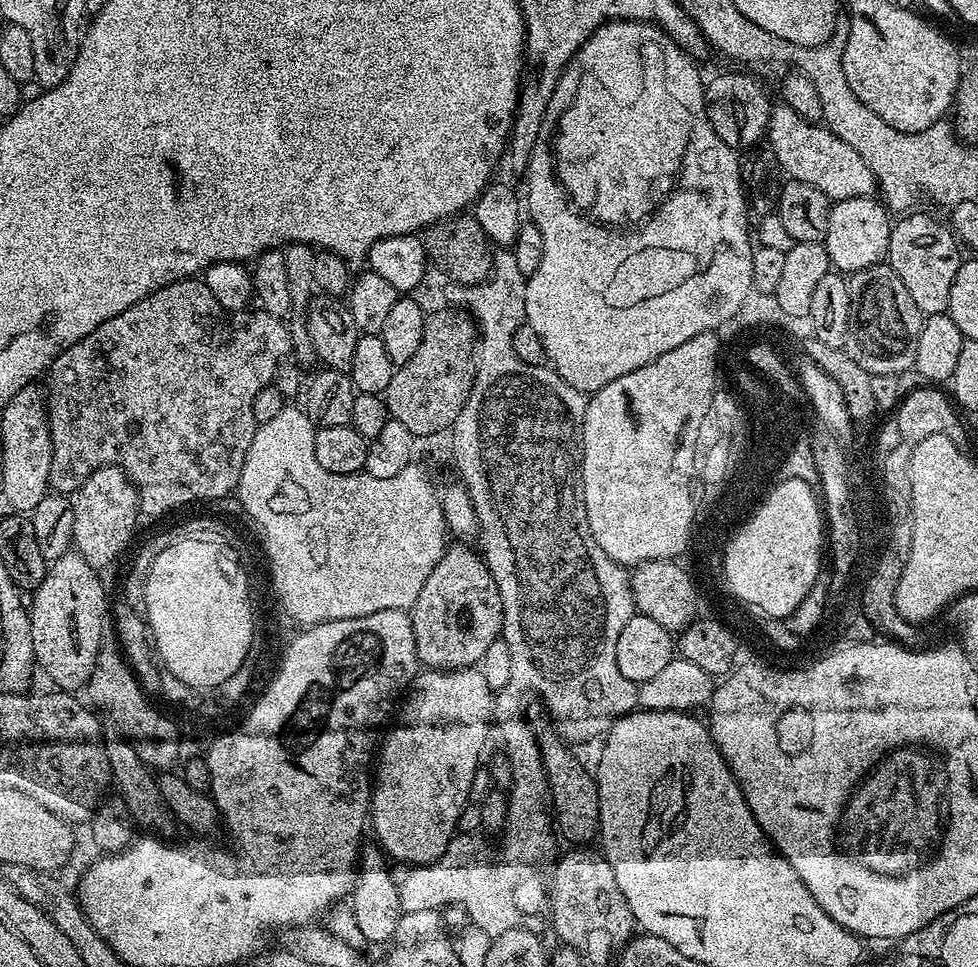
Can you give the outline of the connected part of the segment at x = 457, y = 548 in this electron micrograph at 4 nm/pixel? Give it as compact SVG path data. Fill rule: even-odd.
M456 542L453 548L452 545L445 547L438 566L430 570L430 578L426 578L426 586L422 586L422 594L418 594L410 609L414 626L416 659L428 670L455 670L479 665L479 660L491 650L495 640L497 643L501 639L504 631L504 607L498 582L494 582L483 555L475 547L467 548L464 544L467 543Z

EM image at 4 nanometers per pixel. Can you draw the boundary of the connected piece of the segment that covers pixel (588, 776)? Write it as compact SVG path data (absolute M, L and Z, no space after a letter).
M551 730L545 736L539 737L540 761L544 764L544 777L548 780L548 795L550 808L554 813L554 824L569 840L572 846L588 846L597 839L600 831L600 799L596 777L571 752L569 741L560 735L559 731Z

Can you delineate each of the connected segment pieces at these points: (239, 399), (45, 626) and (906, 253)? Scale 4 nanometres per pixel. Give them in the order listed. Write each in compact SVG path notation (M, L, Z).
M189 278L175 280L170 286L162 286L154 290L142 302L134 302L130 310L122 310L122 314L114 314L98 330L90 330L86 338L74 342L64 352L59 352L56 361L46 373L46 399L48 402L48 425L50 426L50 442L52 443L52 461L50 462L51 491L61 494L75 493L84 483L84 479L97 472L100 468L115 466L120 468L136 492L140 495L140 512L148 516L160 516L171 508L180 508L183 504L196 504L199 500L220 500L223 496L232 496L236 491L236 484L240 481L242 466L246 462L246 454L250 450L250 442L257 430L254 418L254 394L258 390L271 385L276 378L278 366L293 355L292 333L289 325L283 319L263 310L241 310L227 312L210 294L203 279Z
M70 550L62 558L51 561L46 578L30 596L30 631L34 637L37 665L60 690L83 689L94 670L100 645L106 639L106 600L101 573L91 568L79 552Z
M915 212L901 215L893 223L886 264L894 274L898 274L898 278L902 278L902 286L906 286L910 298L914 298L914 306L918 306L920 312L925 316L947 313L950 285L962 263L962 248L947 223L939 224L932 216Z

